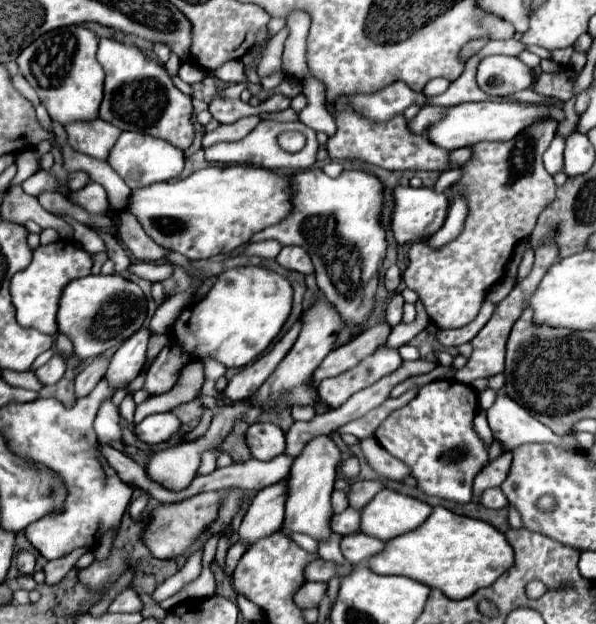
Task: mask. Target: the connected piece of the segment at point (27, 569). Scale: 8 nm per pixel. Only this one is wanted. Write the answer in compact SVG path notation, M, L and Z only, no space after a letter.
M19 551L17 569L21 575L33 575L35 573L35 555L31 551Z

